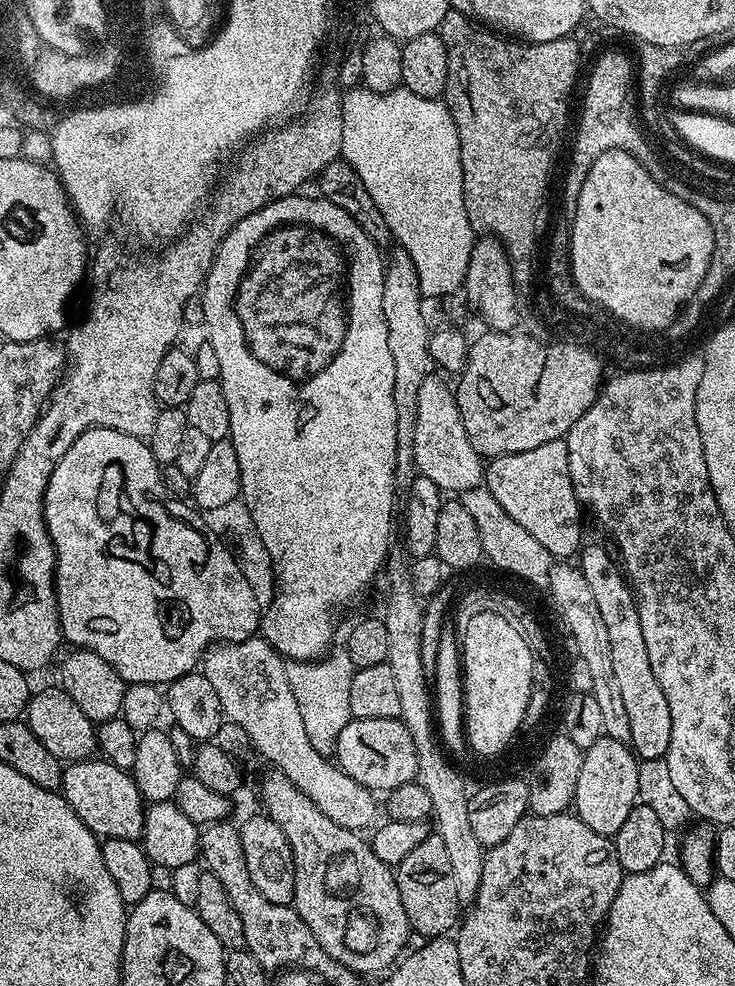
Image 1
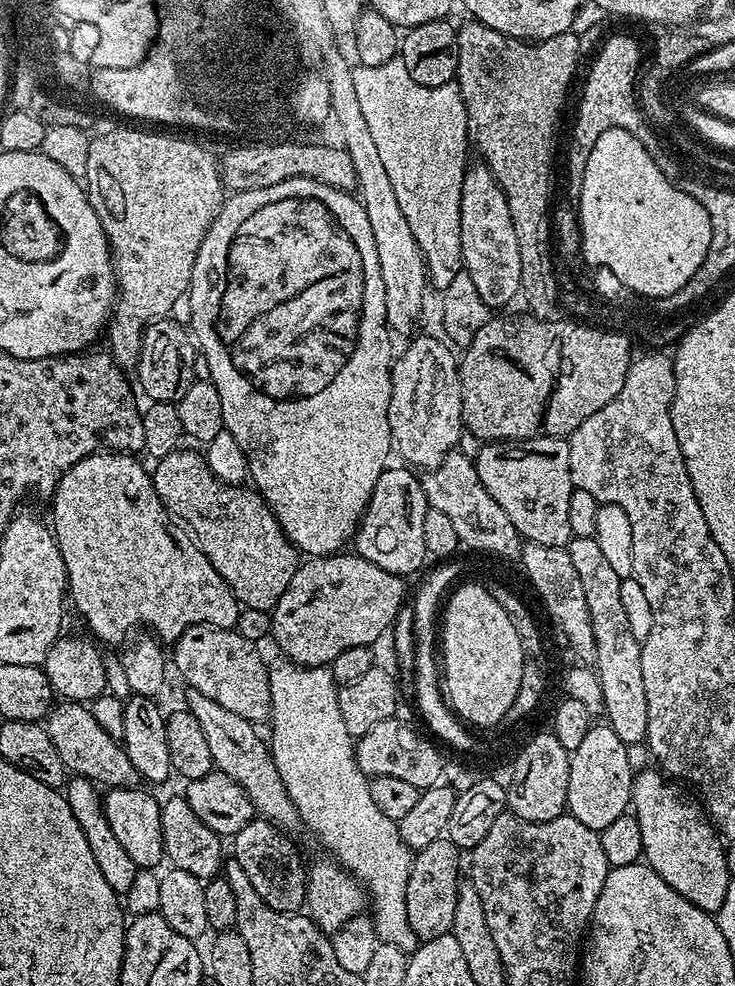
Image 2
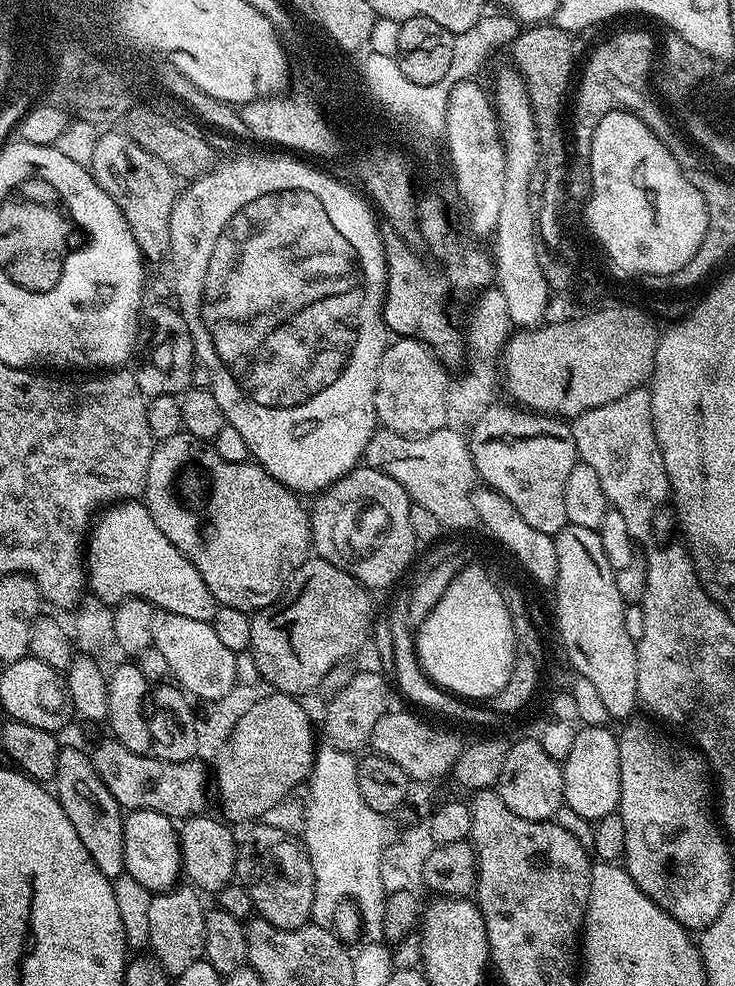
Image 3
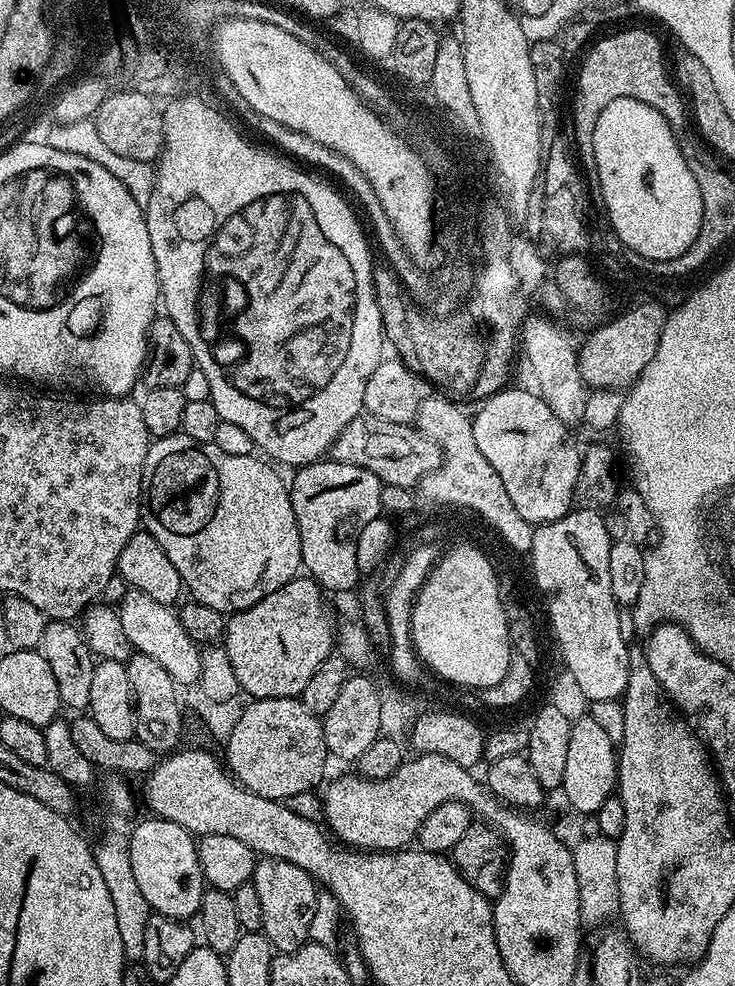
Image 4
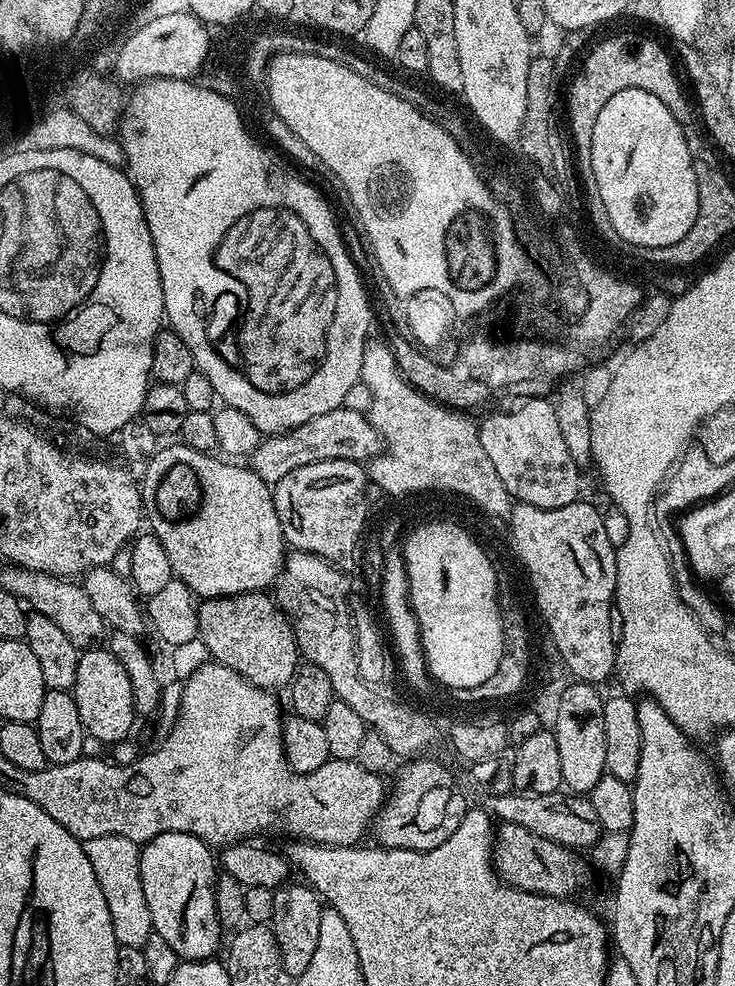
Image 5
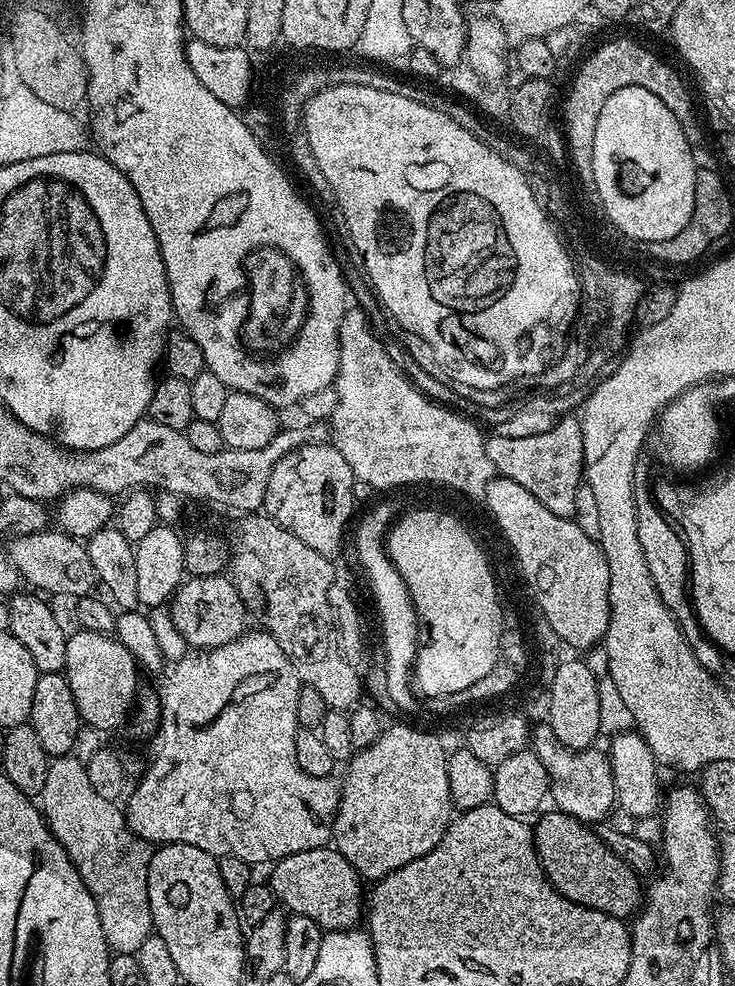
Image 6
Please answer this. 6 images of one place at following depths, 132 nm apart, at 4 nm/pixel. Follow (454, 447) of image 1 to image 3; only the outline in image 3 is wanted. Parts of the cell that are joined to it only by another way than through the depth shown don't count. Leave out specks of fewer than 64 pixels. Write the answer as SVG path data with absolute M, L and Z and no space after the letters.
M396 338L382 354L374 394L377 421L403 436L425 436L444 425L444 377L449 369L421 340Z

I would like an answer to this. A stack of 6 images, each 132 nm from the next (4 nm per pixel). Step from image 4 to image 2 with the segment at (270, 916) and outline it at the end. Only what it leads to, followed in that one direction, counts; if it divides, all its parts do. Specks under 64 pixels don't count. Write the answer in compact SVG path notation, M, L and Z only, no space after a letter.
M253 818L231 841L230 848L234 858L242 870L246 870L246 878L250 878L250 886L258 890L258 898L279 912L299 913L305 907L308 898L308 868L285 829L276 827L270 820Z

